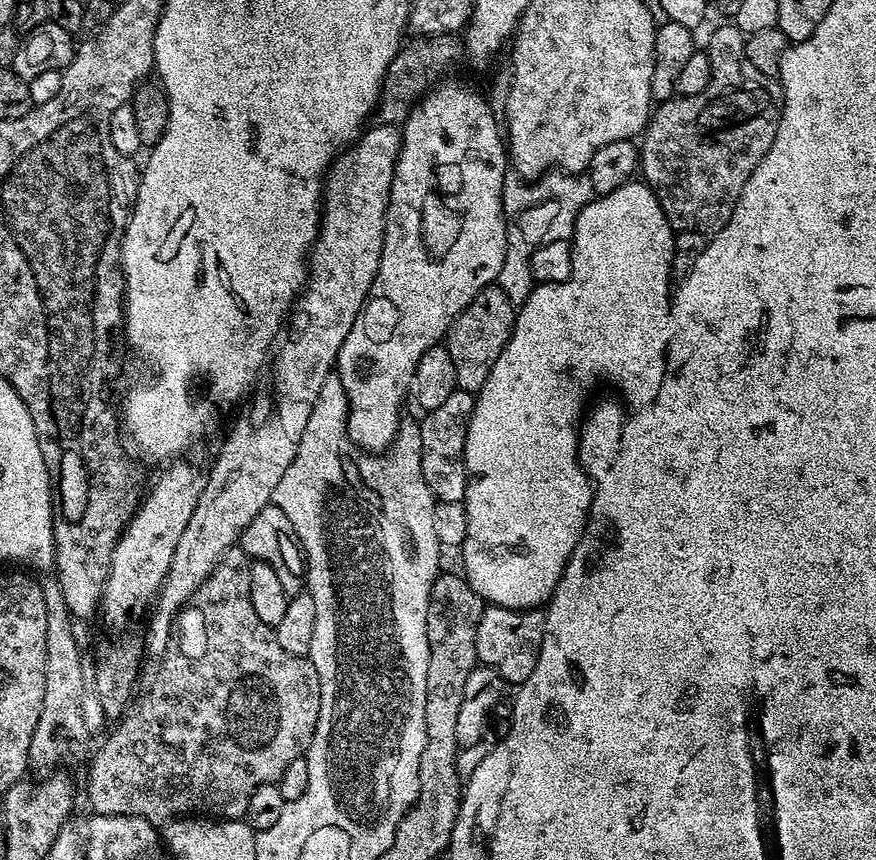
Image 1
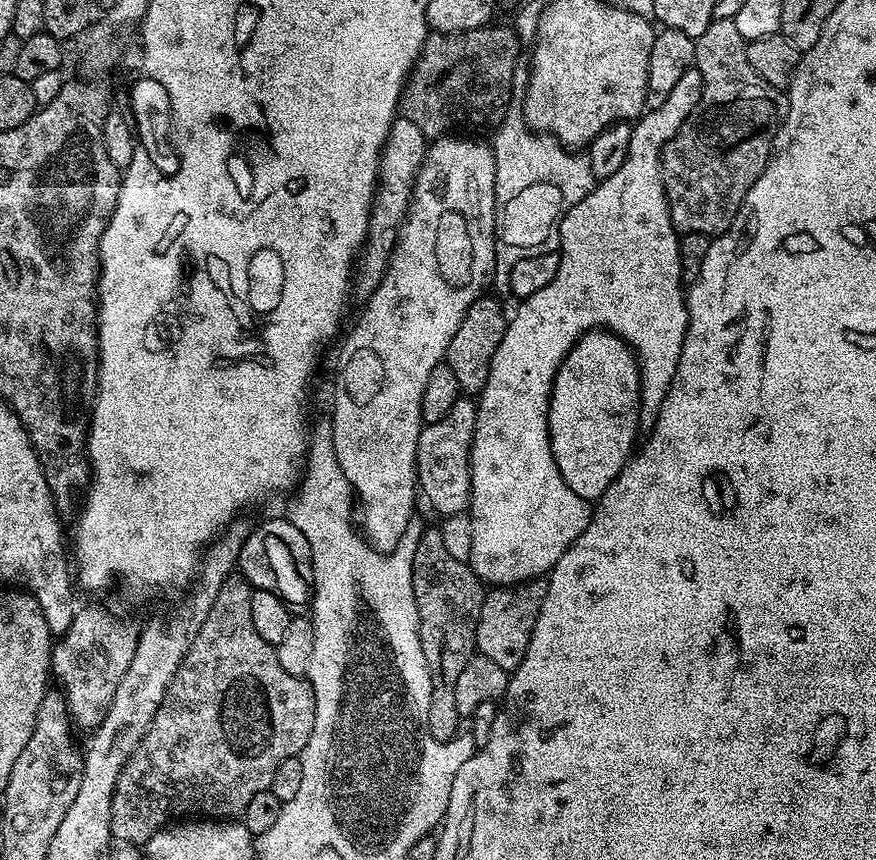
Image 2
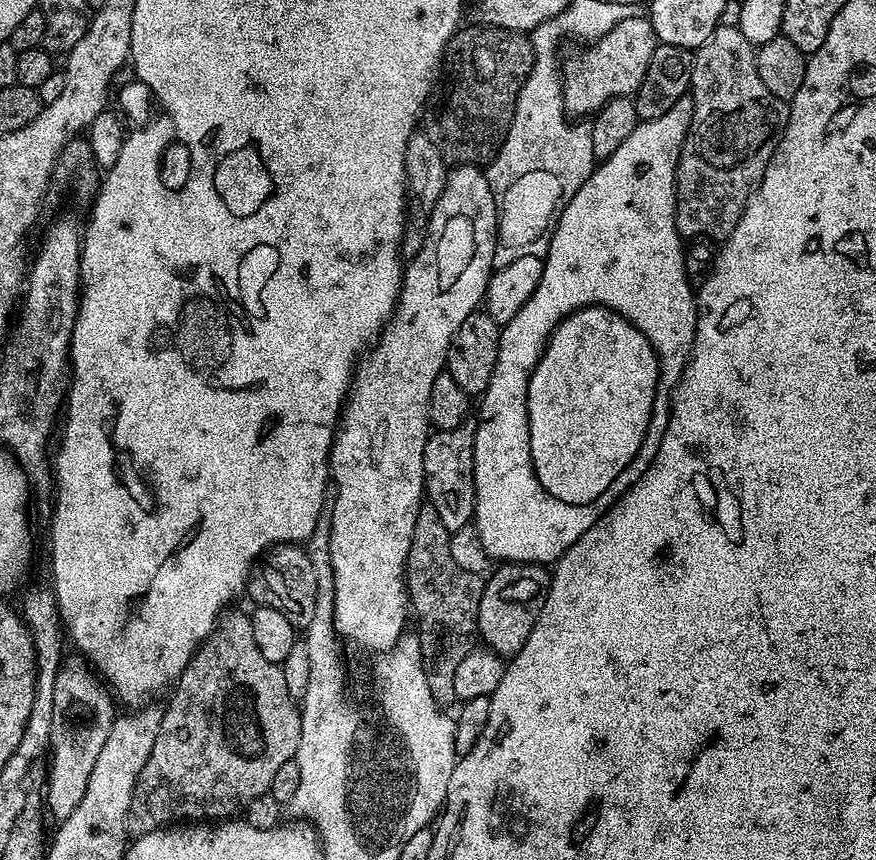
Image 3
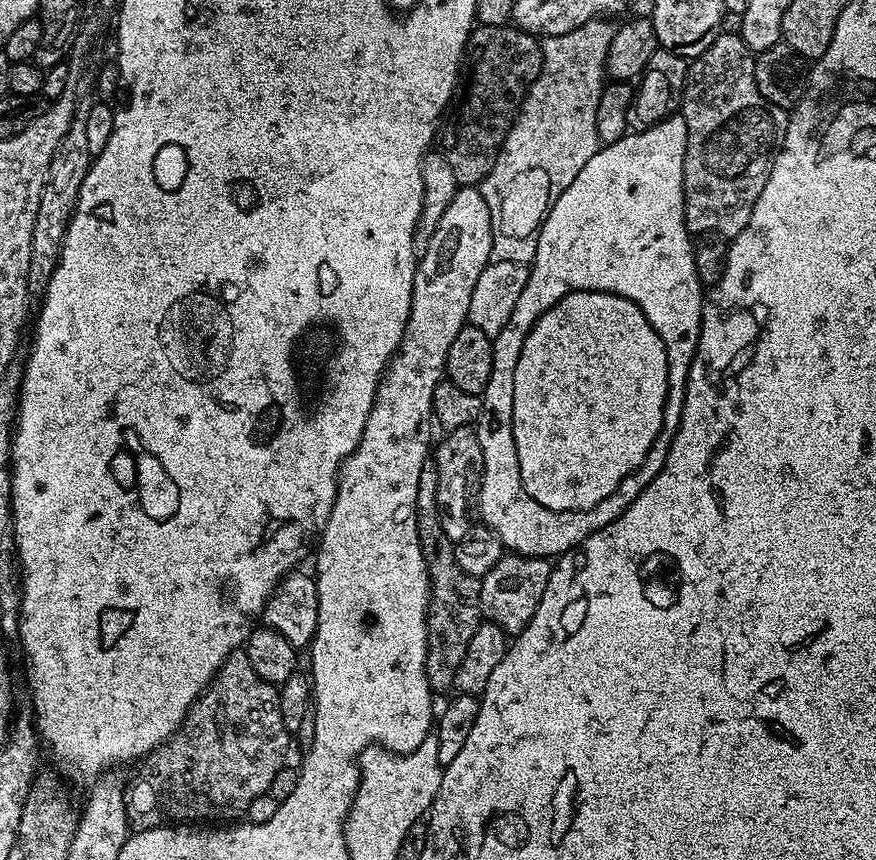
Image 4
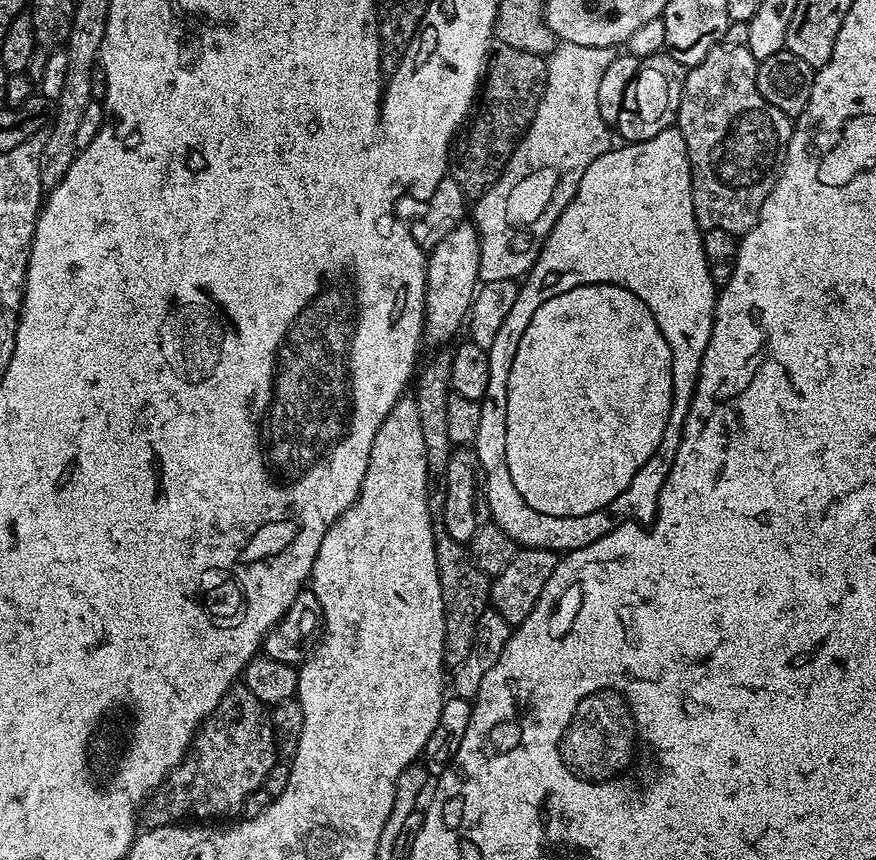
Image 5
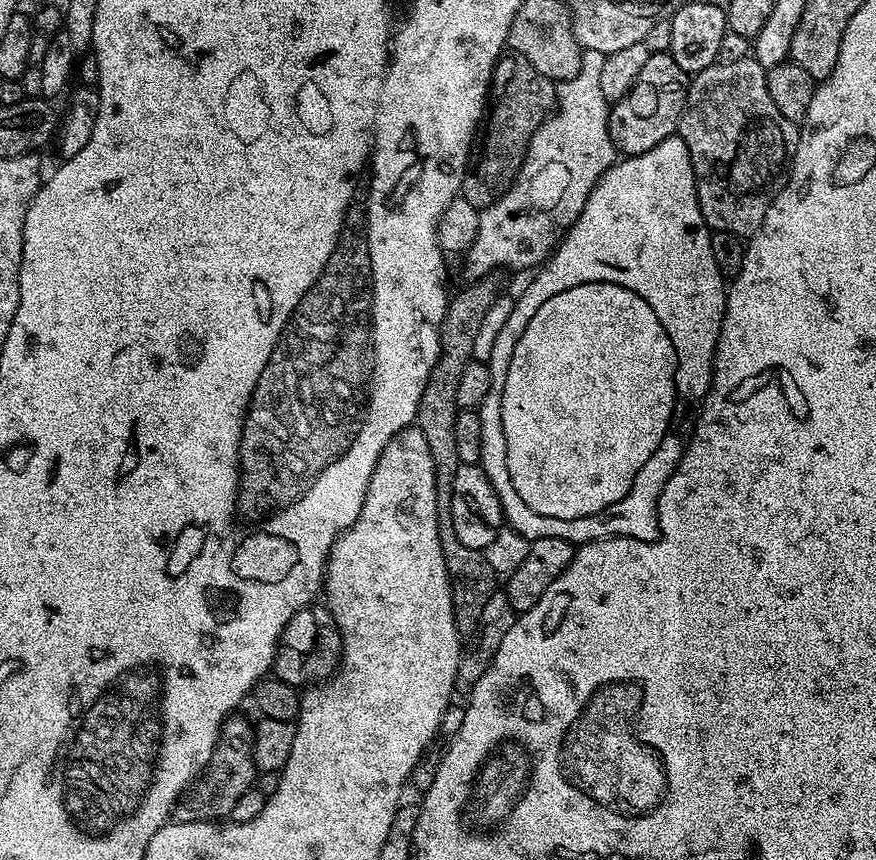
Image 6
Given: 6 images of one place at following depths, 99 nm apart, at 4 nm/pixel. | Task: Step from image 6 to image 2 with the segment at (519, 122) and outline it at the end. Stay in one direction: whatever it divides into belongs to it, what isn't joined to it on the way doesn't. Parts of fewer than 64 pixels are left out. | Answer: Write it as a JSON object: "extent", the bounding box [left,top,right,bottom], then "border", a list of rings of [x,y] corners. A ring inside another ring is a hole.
{"extent":[398,26,522,138],"border":[[[485,26],[465,32],[429,31],[420,57],[404,83],[398,109],[399,115],[410,118],[410,122],[414,122],[414,126],[418,126],[426,138],[439,138],[457,130],[468,130],[464,128],[484,128],[487,124],[489,129],[495,130],[506,118],[508,107],[514,98],[512,83],[516,80],[516,67],[520,64],[522,41],[511,27],[496,27]]]}

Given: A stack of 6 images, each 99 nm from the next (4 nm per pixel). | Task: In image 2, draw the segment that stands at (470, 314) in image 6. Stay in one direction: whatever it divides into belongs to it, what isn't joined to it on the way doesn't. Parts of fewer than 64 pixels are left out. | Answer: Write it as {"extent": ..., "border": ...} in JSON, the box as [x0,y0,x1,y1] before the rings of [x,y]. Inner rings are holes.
{"extent":[412,527,486,738],"border":[[[425,527],[418,538],[418,546],[414,550],[414,562],[412,563],[412,585],[414,586],[414,598],[418,606],[418,618],[420,619],[420,641],[422,650],[426,654],[428,669],[432,675],[432,693],[430,694],[430,710],[428,711],[428,729],[437,738],[448,738],[456,728],[456,723],[462,720],[458,710],[458,702],[454,702],[454,686],[458,682],[458,674],[466,662],[476,652],[476,619],[482,610],[482,602],[486,595],[485,585],[479,576],[472,571],[465,561],[453,558],[442,543],[442,534],[439,527]]]}

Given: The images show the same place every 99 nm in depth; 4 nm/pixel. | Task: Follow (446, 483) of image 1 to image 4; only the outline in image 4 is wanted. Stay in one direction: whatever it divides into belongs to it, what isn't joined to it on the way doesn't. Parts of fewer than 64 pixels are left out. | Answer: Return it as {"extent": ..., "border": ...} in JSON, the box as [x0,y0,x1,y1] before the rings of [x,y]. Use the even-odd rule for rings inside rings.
{"extent":[434,427,484,541],"border":[[[475,427],[456,428],[441,435],[440,445],[434,448],[434,463],[438,470],[438,522],[446,530],[446,538],[456,541],[466,535],[478,516],[480,506],[480,483],[484,477],[482,446],[478,442]]]}

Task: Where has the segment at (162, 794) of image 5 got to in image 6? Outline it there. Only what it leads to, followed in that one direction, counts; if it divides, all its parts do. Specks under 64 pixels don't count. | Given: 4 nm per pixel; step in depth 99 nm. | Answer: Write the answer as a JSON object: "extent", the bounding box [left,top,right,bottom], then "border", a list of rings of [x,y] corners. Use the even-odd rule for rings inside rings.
{"extent":[174,714,258,824],"border":[[[240,714],[225,720],[210,762],[176,803],[174,816],[179,823],[192,824],[196,820],[220,822],[231,817],[234,802],[238,802],[238,798],[242,798],[242,794],[246,794],[246,790],[253,788],[256,783],[258,769],[252,757],[253,731],[253,725],[247,724]]]}

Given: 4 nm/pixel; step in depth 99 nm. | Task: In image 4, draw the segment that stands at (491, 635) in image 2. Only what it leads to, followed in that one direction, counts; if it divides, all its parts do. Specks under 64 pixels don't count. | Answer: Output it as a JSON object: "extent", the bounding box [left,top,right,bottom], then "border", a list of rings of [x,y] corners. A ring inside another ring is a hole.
{"extent":[480,554,553,638],"border":[[[505,554],[480,580],[480,615],[487,623],[497,624],[509,637],[515,638],[534,618],[538,602],[550,582],[553,565],[543,556],[518,556]]]}

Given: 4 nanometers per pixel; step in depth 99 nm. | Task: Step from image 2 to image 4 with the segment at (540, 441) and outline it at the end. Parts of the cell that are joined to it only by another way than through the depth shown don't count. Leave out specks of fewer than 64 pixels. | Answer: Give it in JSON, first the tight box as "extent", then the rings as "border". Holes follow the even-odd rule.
{"extent":[475,114,706,558],"border":[[[680,114],[670,115],[665,120],[658,121],[657,124],[650,124],[641,127],[639,130],[641,132],[636,132],[636,130],[629,131],[628,135],[623,136],[618,142],[601,146],[594,154],[594,158],[590,158],[590,162],[586,162],[586,166],[582,166],[582,170],[578,170],[578,178],[574,178],[574,182],[570,182],[570,186],[566,186],[566,190],[562,190],[558,202],[552,204],[551,210],[546,214],[546,218],[540,227],[538,246],[536,247],[536,253],[528,269],[526,287],[522,290],[521,296],[518,297],[517,304],[514,305],[514,314],[510,314],[510,322],[506,322],[506,326],[502,326],[502,330],[494,337],[492,342],[490,382],[486,386],[482,397],[480,419],[475,425],[478,442],[482,446],[482,458],[484,459],[484,477],[480,483],[478,516],[484,525],[490,530],[494,530],[494,534],[498,534],[498,538],[504,544],[505,549],[509,553],[518,556],[559,558],[564,553],[569,552],[571,548],[578,547],[590,533],[602,530],[602,526],[612,524],[624,512],[624,504],[634,502],[634,498],[638,498],[638,494],[642,494],[644,487],[662,470],[662,466],[666,462],[666,454],[670,450],[672,439],[678,430],[680,419],[682,418],[684,391],[686,390],[688,375],[690,374],[690,366],[694,362],[694,354],[698,350],[702,310],[704,309],[704,301],[706,299],[706,289],[698,278],[698,270],[694,270],[694,254],[692,253],[694,240],[684,221],[684,159],[686,158],[686,138],[688,137],[688,131],[686,130],[684,117]],[[571,292],[609,292],[610,294],[618,294],[622,298],[634,302],[634,306],[638,306],[638,310],[642,310],[642,314],[646,314],[650,326],[654,326],[654,330],[658,330],[658,338],[662,338],[662,346],[666,346],[666,358],[668,359],[668,393],[666,394],[666,406],[662,414],[662,430],[658,434],[658,438],[654,438],[654,446],[650,446],[650,454],[646,454],[646,458],[642,458],[642,466],[638,466],[638,470],[632,472],[630,482],[623,485],[622,497],[624,497],[622,500],[624,504],[620,502],[618,504],[616,504],[617,502],[605,502],[598,506],[590,506],[590,510],[555,512],[554,510],[546,510],[546,506],[534,502],[534,498],[530,498],[530,494],[526,494],[526,486],[520,484],[520,471],[516,465],[516,451],[514,450],[514,366],[518,366],[518,354],[522,354],[522,346],[526,342],[526,338],[530,334],[530,330],[534,326],[536,319],[546,310],[550,310],[550,306],[554,306],[559,300],[566,298],[566,294],[570,294]]]}

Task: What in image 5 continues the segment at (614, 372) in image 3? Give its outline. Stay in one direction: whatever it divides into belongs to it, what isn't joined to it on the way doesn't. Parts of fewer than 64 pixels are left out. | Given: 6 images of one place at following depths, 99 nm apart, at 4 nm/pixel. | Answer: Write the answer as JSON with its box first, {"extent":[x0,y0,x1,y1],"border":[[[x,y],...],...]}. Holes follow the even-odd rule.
{"extent":[506,284,672,516],"border":[[[583,284],[574,290],[566,290],[566,294],[558,294],[558,298],[550,298],[534,310],[534,318],[530,318],[530,326],[526,326],[522,334],[522,342],[518,342],[518,354],[514,354],[514,362],[510,366],[510,378],[506,382],[506,466],[508,480],[526,502],[534,510],[542,514],[555,516],[581,516],[594,514],[594,510],[602,510],[618,494],[622,494],[632,486],[634,474],[646,466],[650,454],[658,450],[658,442],[662,442],[662,434],[666,434],[666,422],[670,418],[672,405],[672,359],[670,346],[666,338],[662,338],[662,330],[658,322],[654,322],[654,314],[650,314],[650,306],[642,302],[630,290],[617,284]]]}

